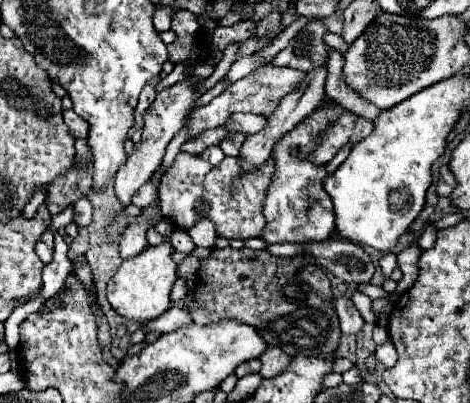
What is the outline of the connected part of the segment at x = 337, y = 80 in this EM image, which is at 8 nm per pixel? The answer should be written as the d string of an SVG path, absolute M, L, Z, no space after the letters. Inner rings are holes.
M326 45L326 48L328 48L329 56L327 63L328 75L325 83L326 95L357 116L362 116L367 120L376 120L381 110L367 100L363 100L364 98L360 97L344 82L342 75L345 63L344 56L328 45Z

